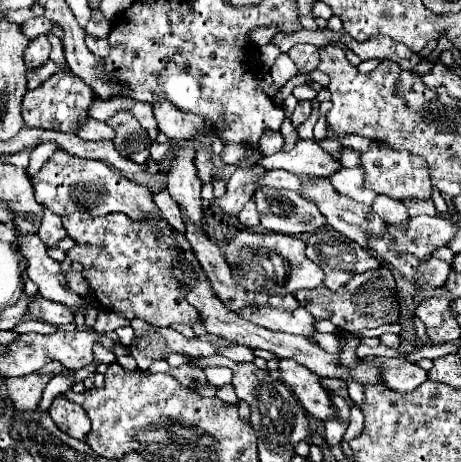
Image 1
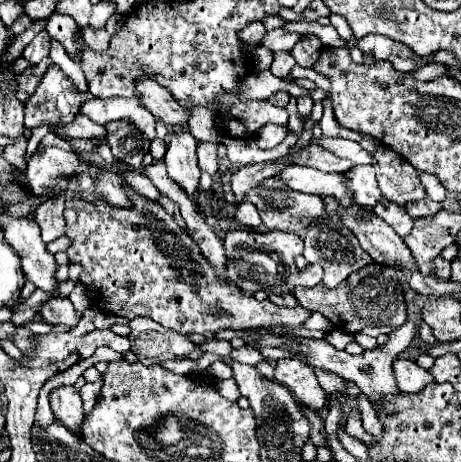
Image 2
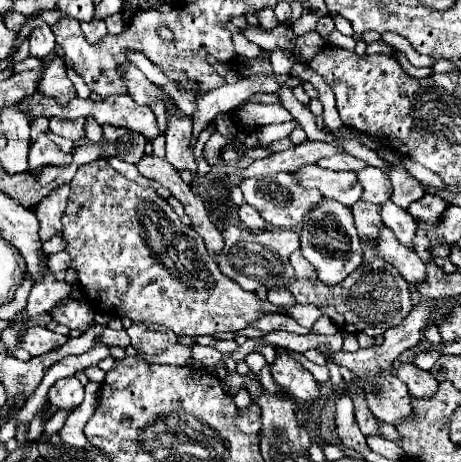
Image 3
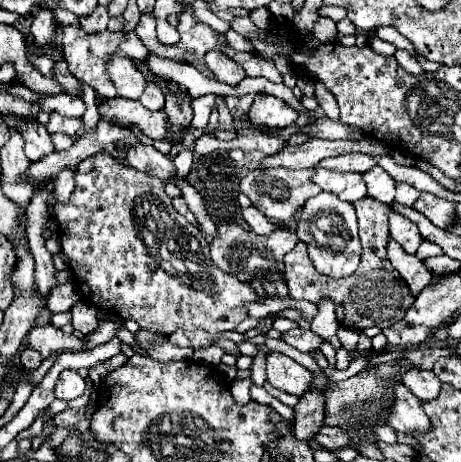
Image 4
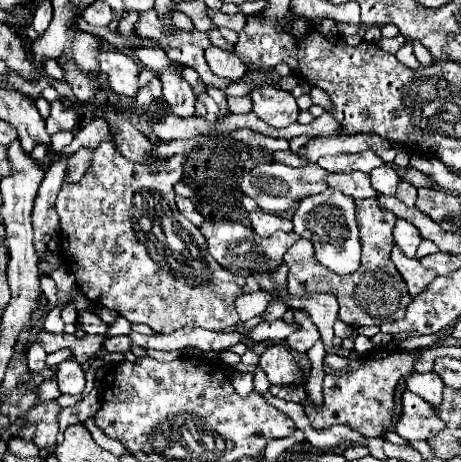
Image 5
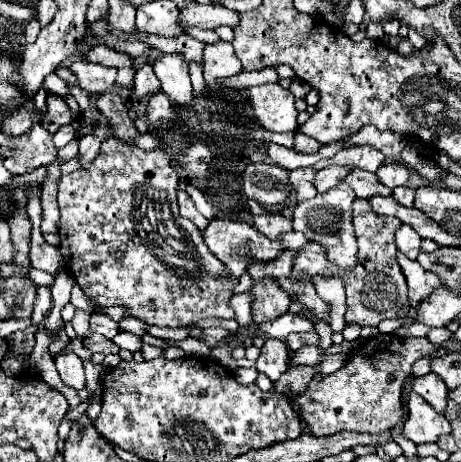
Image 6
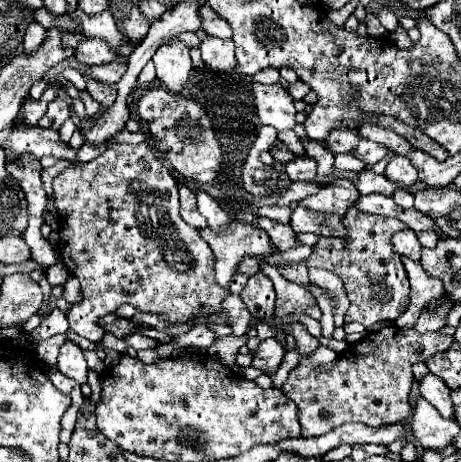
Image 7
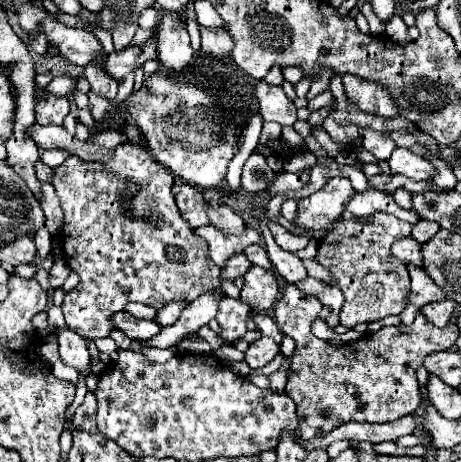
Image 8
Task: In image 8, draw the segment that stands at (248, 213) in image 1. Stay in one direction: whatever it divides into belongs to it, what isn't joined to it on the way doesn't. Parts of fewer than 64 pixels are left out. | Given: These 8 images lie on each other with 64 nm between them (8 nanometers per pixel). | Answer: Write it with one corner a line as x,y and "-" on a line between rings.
268,224
268,228
270,228
270,232
272,232
276,244
278,244
282,250
286,250
286,252
302,250
302,248
306,248
306,244
308,244
308,238
306,238
306,236
292,234
290,230
282,228
280,224

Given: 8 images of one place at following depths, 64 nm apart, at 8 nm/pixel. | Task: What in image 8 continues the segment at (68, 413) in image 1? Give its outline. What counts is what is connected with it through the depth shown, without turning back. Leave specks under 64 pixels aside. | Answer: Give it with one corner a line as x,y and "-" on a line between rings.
70,328
58,332
58,344
60,344
60,358
66,366
72,366
74,370
84,376
84,372
90,366
90,354
86,348
86,340
72,332

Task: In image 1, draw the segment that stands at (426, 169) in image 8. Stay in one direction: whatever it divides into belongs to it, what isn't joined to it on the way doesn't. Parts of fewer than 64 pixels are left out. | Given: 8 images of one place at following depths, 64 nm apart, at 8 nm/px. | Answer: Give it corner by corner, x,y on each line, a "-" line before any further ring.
356,166
356,168
340,168
340,172
334,172
330,176
332,186
336,192
340,192
342,196
348,196
356,202
362,204
372,204
372,200
376,198
376,192
370,192
364,188
364,172

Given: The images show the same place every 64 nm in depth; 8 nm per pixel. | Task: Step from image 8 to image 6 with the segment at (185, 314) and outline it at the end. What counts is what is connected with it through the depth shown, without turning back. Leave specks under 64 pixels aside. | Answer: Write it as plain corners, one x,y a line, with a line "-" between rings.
120,332
120,336
116,336
112,340
118,348
122,350
130,350
130,352
138,352
142,348
142,340
136,336
136,334
130,334
130,332

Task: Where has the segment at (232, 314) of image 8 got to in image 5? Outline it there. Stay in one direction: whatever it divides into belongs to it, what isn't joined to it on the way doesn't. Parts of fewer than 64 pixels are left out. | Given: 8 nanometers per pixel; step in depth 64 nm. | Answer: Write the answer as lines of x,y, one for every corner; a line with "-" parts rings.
256,292
256,294
244,294
236,300
236,308
240,312
240,320
252,320
254,316
262,316
264,310
268,308
268,304
272,304
272,300
282,300
280,296
272,296
268,292

